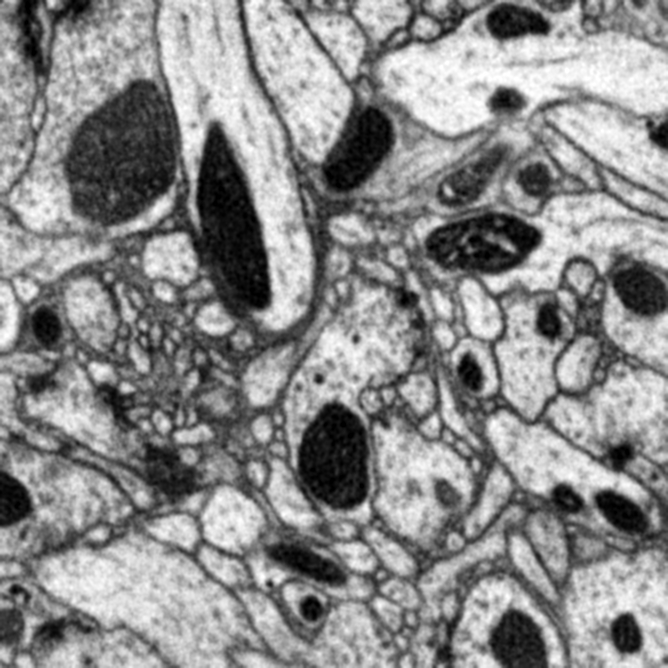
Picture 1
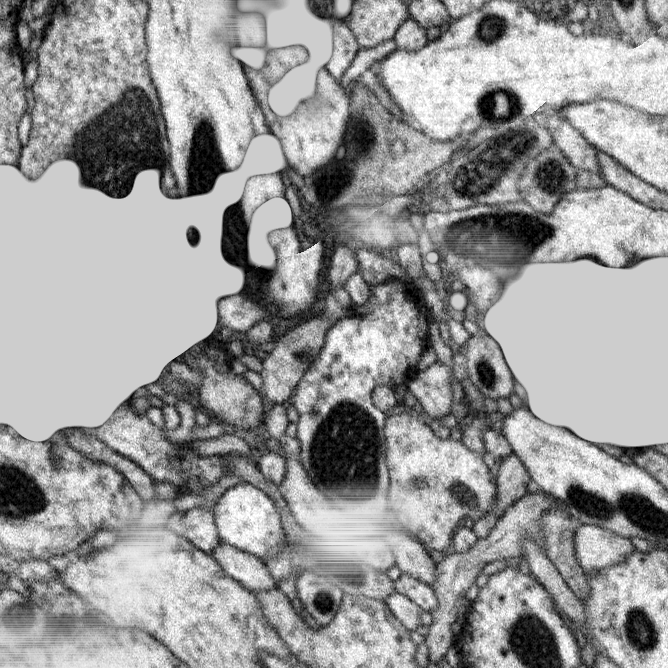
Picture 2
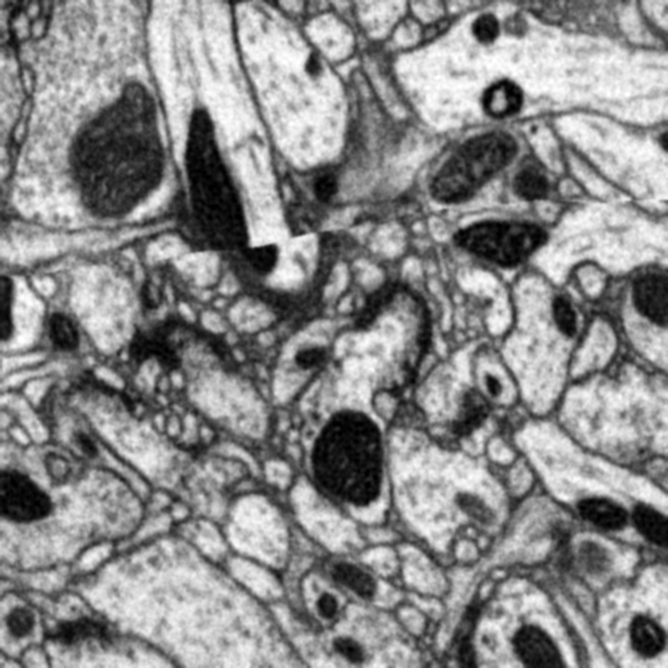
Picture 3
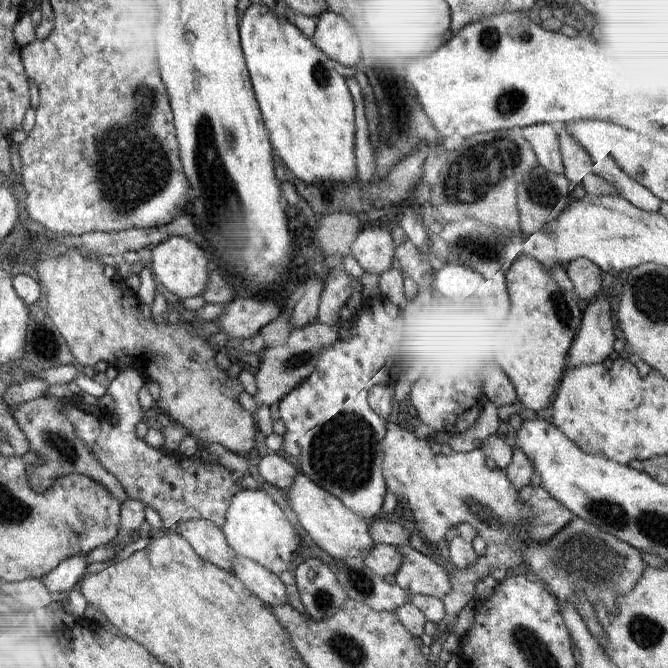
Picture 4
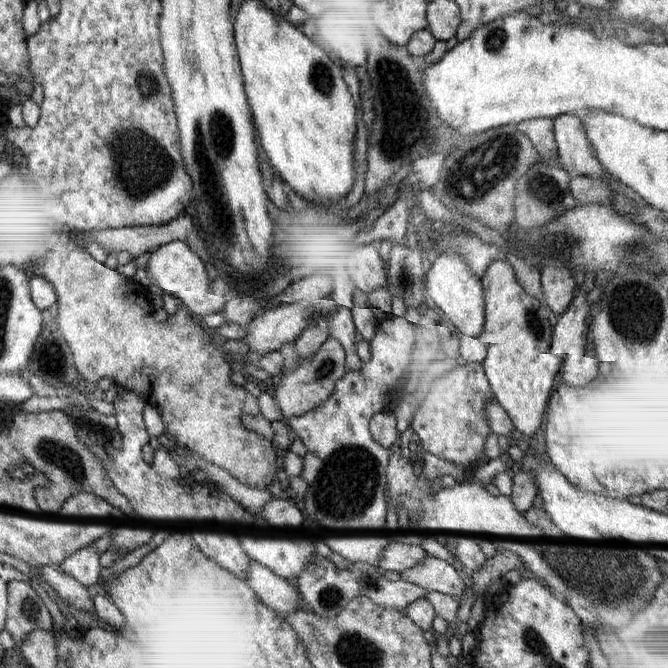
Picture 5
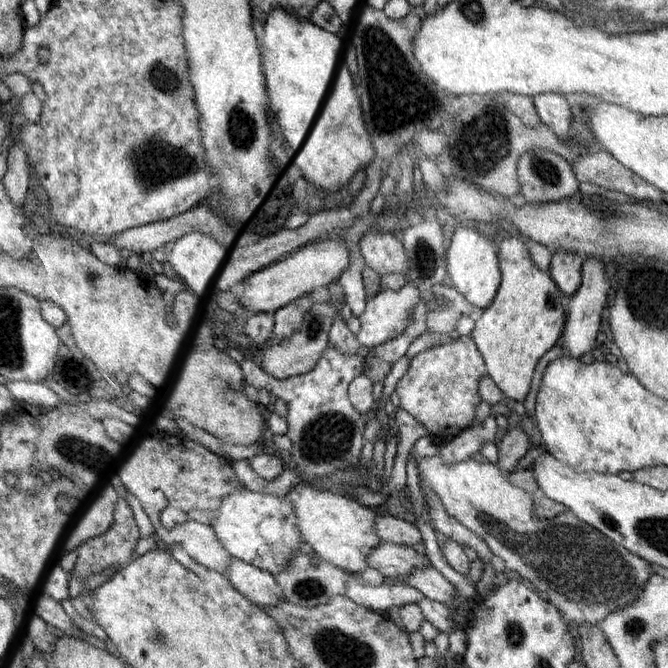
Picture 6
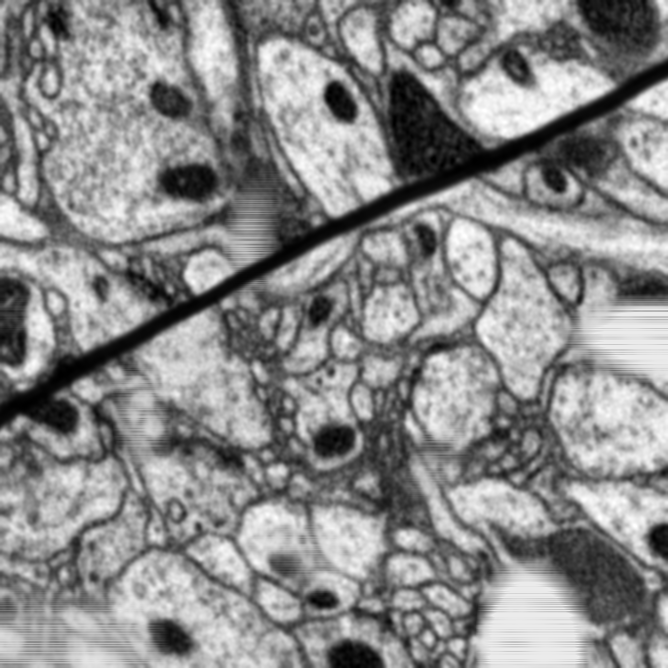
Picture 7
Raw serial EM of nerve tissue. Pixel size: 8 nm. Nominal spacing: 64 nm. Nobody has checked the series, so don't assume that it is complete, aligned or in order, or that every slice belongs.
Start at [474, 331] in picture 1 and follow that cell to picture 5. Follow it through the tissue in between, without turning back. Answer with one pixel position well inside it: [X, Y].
[450, 284]

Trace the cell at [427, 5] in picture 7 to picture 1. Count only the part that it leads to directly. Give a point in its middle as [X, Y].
[383, 9]

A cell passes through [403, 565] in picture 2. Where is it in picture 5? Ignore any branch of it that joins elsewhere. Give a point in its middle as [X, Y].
[438, 575]

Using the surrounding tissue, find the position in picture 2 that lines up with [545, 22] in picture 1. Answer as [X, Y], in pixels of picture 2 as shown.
[534, 28]

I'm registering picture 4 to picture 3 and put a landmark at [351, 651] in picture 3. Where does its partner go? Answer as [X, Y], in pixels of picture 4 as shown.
[345, 646]

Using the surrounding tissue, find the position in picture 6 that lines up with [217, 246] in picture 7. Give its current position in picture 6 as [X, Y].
[211, 229]

